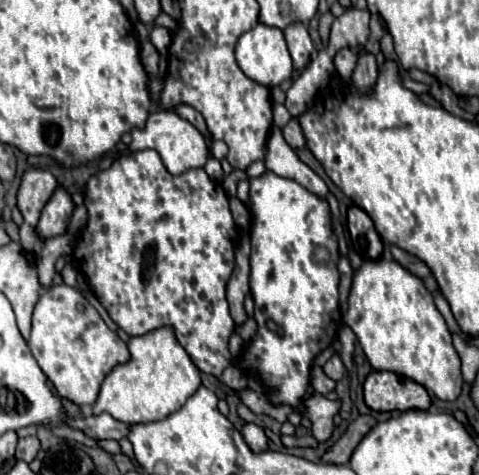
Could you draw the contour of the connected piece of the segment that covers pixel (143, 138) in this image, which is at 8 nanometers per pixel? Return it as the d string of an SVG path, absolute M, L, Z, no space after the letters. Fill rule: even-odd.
M161 109L161 111L149 113L145 125L135 127L131 131L131 137L133 137L133 141L129 145L131 151L155 149L161 155L167 171L171 171L173 175L179 175L179 173L193 169L193 167L203 167L205 161L207 161L207 141L205 141L205 137L187 119L181 119L179 115L175 115L171 111Z

